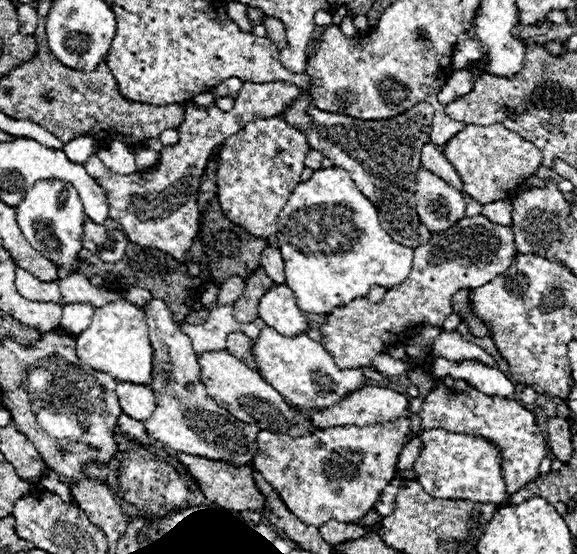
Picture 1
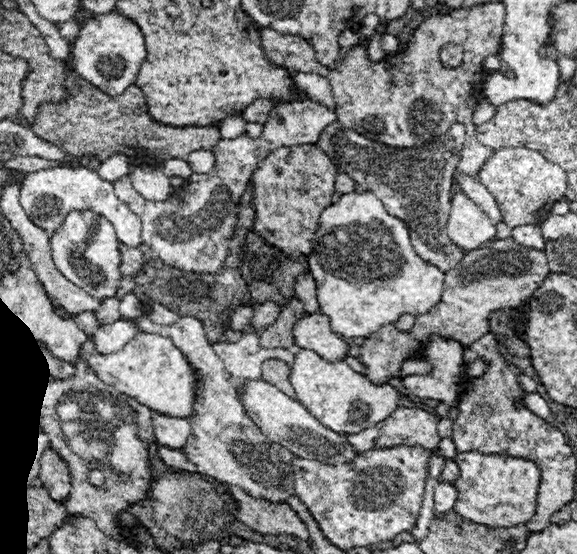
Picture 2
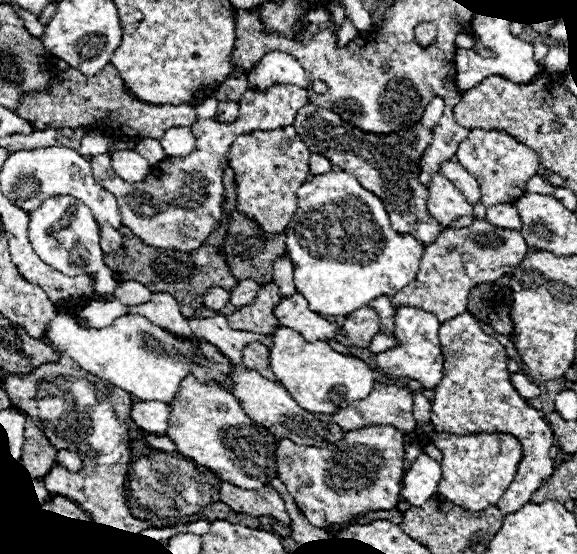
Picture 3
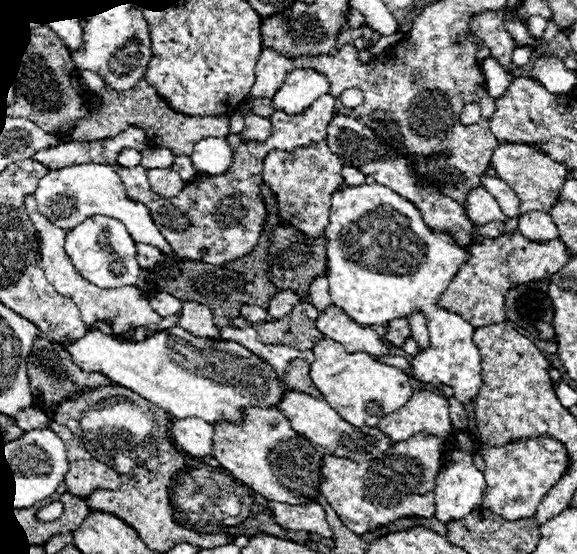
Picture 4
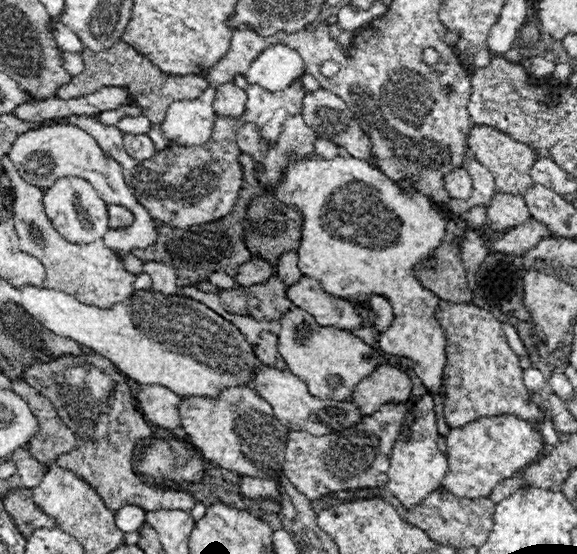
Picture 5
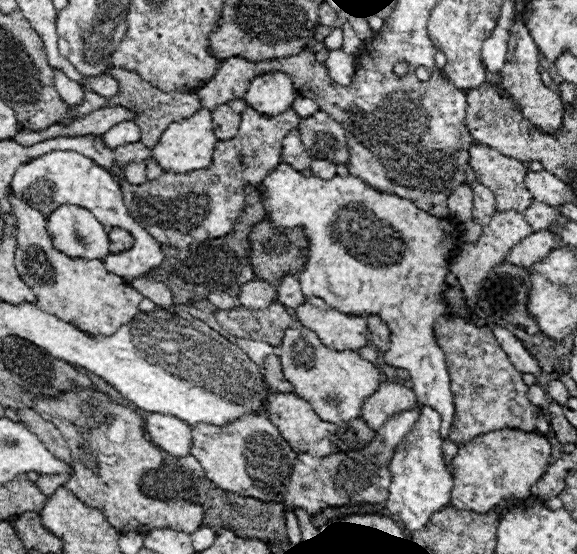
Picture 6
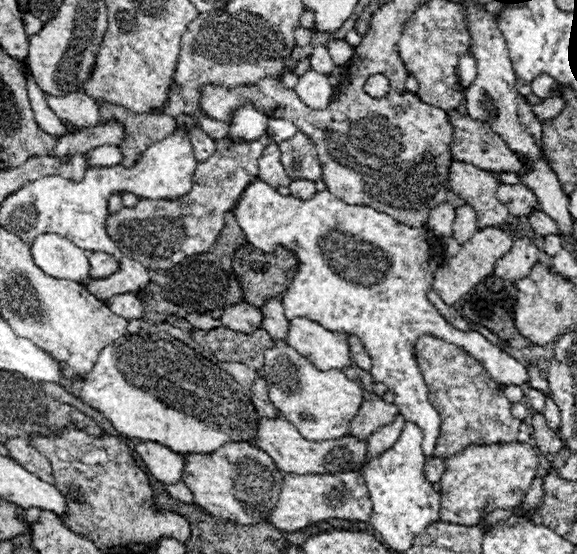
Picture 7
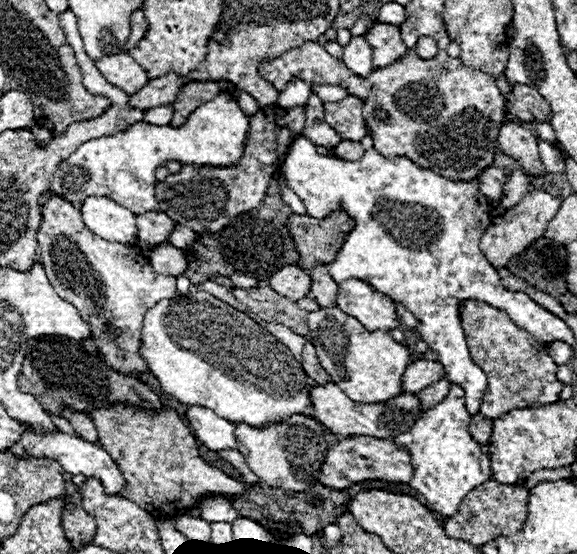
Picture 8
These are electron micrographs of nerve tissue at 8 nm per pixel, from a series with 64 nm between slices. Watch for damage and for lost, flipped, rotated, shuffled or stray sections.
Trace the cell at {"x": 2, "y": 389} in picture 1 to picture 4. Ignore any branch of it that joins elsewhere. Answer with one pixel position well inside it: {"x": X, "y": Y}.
{"x": 112, "y": 422}

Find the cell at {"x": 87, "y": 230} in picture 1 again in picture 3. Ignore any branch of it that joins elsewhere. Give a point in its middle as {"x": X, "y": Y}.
{"x": 111, "y": 240}

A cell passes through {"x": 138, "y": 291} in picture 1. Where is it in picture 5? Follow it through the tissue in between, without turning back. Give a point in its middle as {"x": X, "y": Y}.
{"x": 132, "y": 264}

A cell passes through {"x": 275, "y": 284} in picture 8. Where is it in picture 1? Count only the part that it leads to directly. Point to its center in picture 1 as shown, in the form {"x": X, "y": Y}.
{"x": 229, "y": 292}

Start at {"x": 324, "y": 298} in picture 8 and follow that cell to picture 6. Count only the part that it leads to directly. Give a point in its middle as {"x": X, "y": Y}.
{"x": 290, "y": 293}

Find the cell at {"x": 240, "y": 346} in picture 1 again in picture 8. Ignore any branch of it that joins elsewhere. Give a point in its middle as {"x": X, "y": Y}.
{"x": 309, "y": 359}

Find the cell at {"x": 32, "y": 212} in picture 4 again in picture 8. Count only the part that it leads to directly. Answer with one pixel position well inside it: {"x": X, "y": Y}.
{"x": 112, "y": 285}

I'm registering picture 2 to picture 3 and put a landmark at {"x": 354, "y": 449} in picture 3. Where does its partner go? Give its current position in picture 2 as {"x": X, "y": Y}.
{"x": 378, "y": 471}

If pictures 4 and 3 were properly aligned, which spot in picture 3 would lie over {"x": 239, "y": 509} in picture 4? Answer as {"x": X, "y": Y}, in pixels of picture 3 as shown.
{"x": 200, "y": 496}

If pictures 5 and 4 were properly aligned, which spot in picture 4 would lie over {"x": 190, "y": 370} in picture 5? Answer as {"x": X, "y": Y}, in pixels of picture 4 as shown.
{"x": 228, "y": 405}

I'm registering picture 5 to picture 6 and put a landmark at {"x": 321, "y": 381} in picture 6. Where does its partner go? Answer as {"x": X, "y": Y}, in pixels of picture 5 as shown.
{"x": 320, "y": 363}

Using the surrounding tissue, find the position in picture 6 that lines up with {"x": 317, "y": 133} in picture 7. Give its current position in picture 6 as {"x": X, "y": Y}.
{"x": 342, "y": 114}

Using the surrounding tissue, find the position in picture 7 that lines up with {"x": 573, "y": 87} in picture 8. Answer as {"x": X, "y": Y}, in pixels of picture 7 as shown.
{"x": 529, "y": 126}

